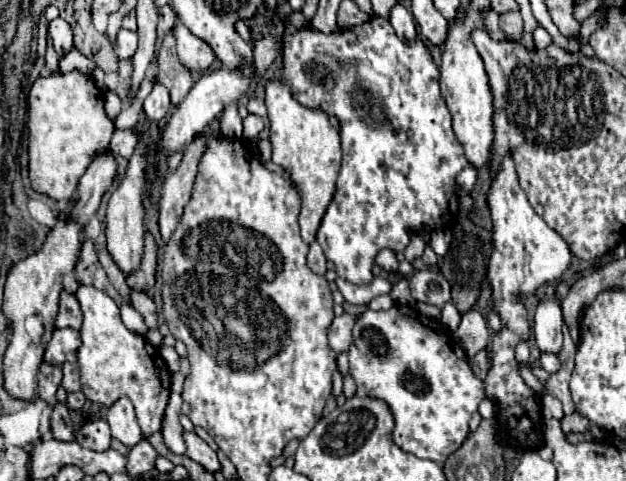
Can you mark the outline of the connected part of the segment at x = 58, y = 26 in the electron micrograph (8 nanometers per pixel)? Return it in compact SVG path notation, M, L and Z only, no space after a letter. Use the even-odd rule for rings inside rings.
M55 18L49 22L49 36L53 40L57 56L65 56L73 48L73 32L63 18Z

